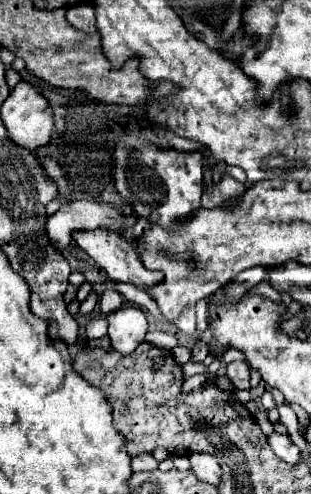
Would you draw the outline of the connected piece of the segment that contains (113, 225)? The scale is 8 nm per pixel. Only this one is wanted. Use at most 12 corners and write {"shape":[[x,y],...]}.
{"shape":[[76,200],[48,218],[46,232],[56,250],[74,232],[106,228],[124,236],[136,216],[110,204]]}

